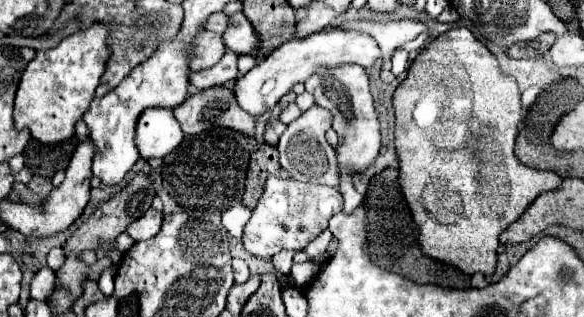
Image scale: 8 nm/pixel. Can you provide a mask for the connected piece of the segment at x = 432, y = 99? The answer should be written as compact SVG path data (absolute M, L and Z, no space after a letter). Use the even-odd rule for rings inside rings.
M459 26L459 28L451 28L449 32L437 36L431 44L427 44L419 56L411 62L409 66L409 74L407 78L399 84L399 88L393 92L393 106L395 106L395 148L397 148L397 156L399 156L399 184L403 188L403 194L405 194L405 200L411 208L411 214L413 214L413 220L415 224L419 226L419 240L421 240L421 248L425 252L425 256L431 256L431 258L437 258L445 264L451 264L455 268L459 268L461 272L465 274L475 274L475 272L481 272L485 276L491 276L495 272L495 266L497 266L497 248L499 248L499 236L501 232L513 224L529 204L533 204L533 200L541 194L541 192L547 192L547 190L555 190L561 186L561 178L555 174L555 172L549 172L549 170L535 170L535 168L529 168L525 164L521 164L517 160L517 156L513 154L513 144L515 144L515 138L517 138L517 132L519 132L519 122L521 122L521 92L517 88L517 82L515 78L511 76L505 76L499 68L499 60L495 54L491 54L487 50L487 46L483 42L479 42L473 32L465 26ZM433 212L453 212L453 216L449 216L449 220L437 220L437 216L433 216Z

